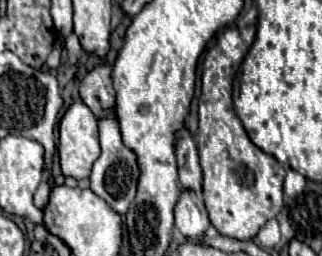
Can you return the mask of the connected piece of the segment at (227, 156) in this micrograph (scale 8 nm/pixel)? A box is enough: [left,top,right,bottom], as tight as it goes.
[197,26,285,240]

